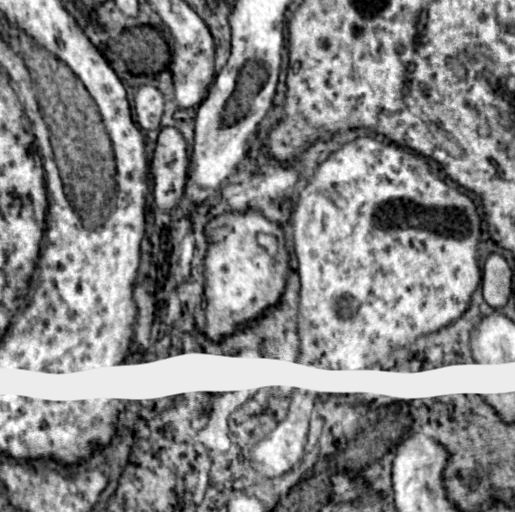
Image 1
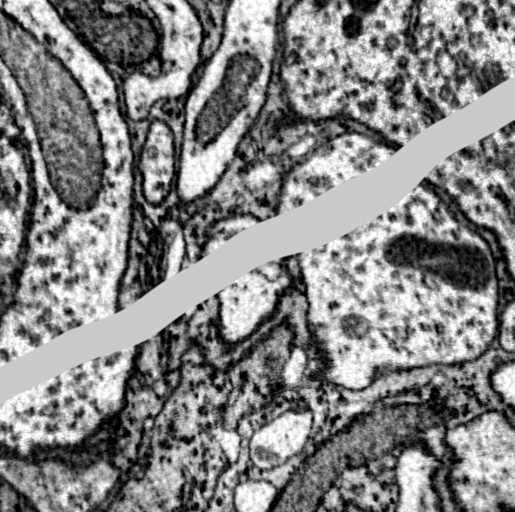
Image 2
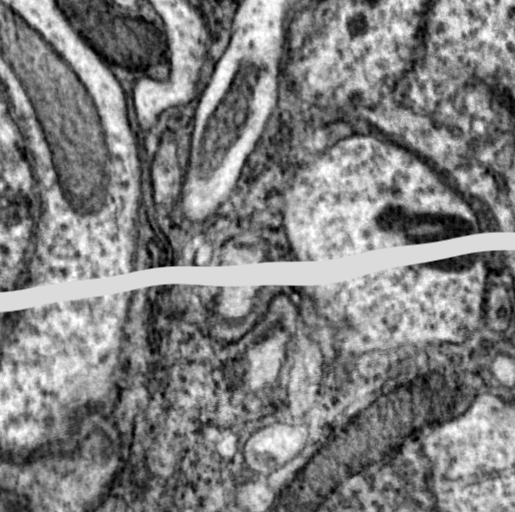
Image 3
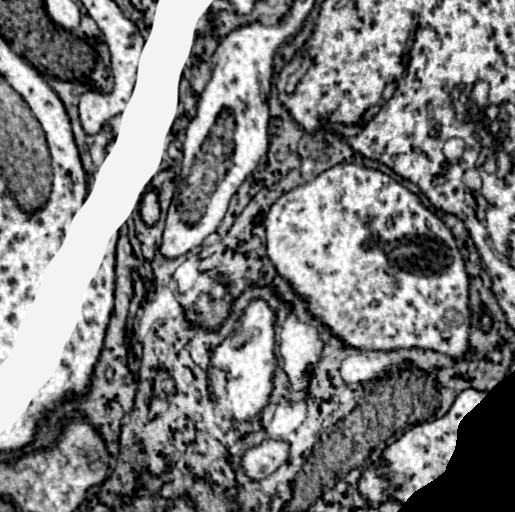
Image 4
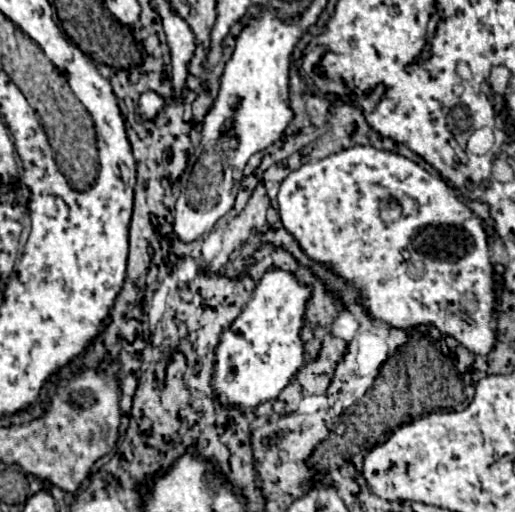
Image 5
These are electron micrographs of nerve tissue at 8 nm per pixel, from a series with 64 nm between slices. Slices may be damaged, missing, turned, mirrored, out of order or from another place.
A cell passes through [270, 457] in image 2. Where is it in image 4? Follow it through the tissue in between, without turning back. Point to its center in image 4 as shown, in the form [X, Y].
[260, 462]

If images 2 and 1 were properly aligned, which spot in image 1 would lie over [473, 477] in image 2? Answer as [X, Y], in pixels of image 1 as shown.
[466, 473]

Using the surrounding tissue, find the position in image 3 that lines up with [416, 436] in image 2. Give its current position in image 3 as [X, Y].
[410, 436]

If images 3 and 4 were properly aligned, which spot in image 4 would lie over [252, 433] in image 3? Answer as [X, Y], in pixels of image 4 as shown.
[242, 444]

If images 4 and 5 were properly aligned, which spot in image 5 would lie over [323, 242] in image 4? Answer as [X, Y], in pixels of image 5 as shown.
[341, 224]

